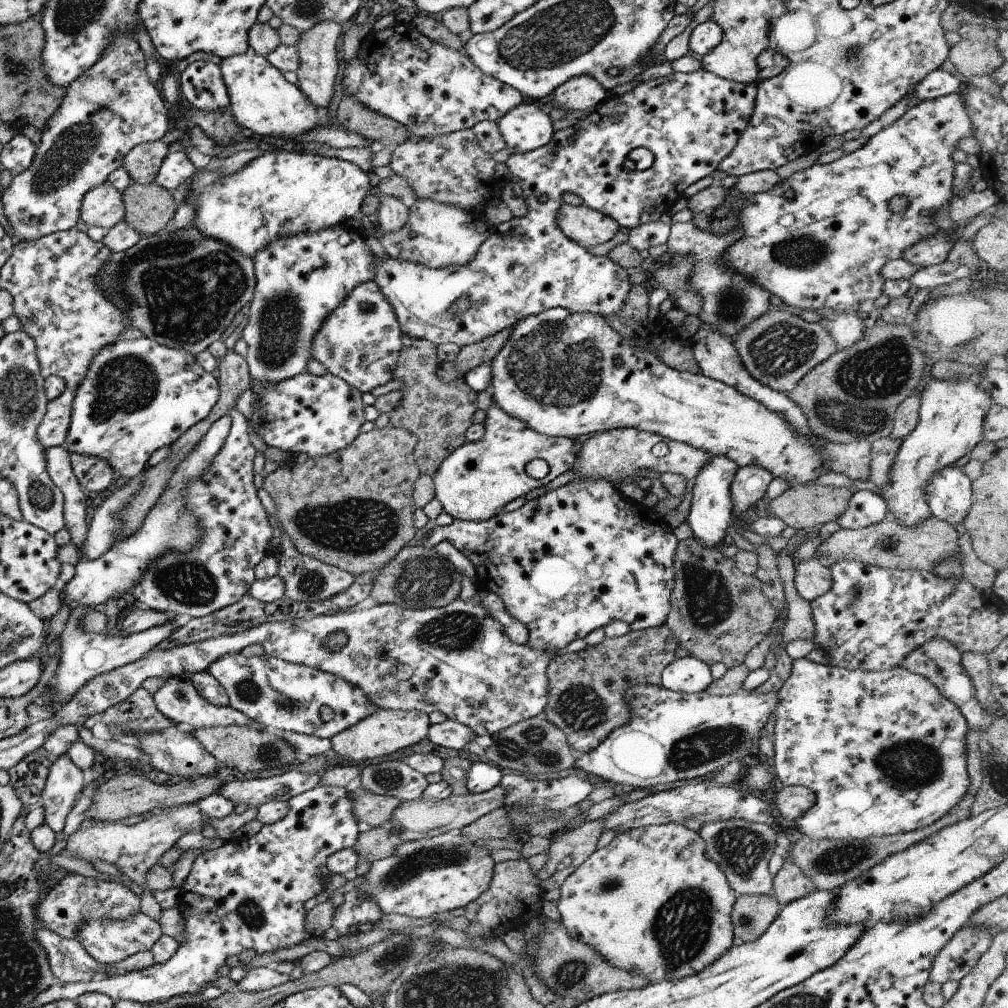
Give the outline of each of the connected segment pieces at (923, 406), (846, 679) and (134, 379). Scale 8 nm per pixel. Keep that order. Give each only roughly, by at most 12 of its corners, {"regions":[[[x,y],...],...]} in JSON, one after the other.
{"regions":[[[924,379],[918,420],[884,471],[889,516],[931,514],[925,484],[983,440],[993,405],[966,382]],[[792,662],[771,770],[809,840],[927,827],[967,724],[927,678]],[[118,338],[63,445],[137,477],[217,403],[195,354]]]}

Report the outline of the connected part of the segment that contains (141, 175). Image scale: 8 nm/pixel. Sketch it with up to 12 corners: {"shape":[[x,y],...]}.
{"shape":[[160,140],[127,152],[122,168],[132,183],[152,184],[167,154]]}

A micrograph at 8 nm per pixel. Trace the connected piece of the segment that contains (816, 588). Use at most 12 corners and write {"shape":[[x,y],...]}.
{"shape":[[793,563],[793,585],[809,603],[831,587],[829,565]]}

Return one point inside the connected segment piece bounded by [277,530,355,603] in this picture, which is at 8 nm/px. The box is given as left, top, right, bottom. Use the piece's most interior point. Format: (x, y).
(305, 579)

